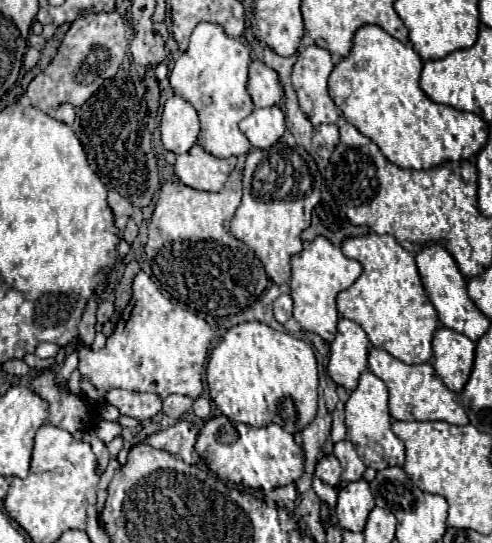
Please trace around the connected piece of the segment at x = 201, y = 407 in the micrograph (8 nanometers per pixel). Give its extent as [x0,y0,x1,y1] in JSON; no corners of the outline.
[194,397,210,421]

